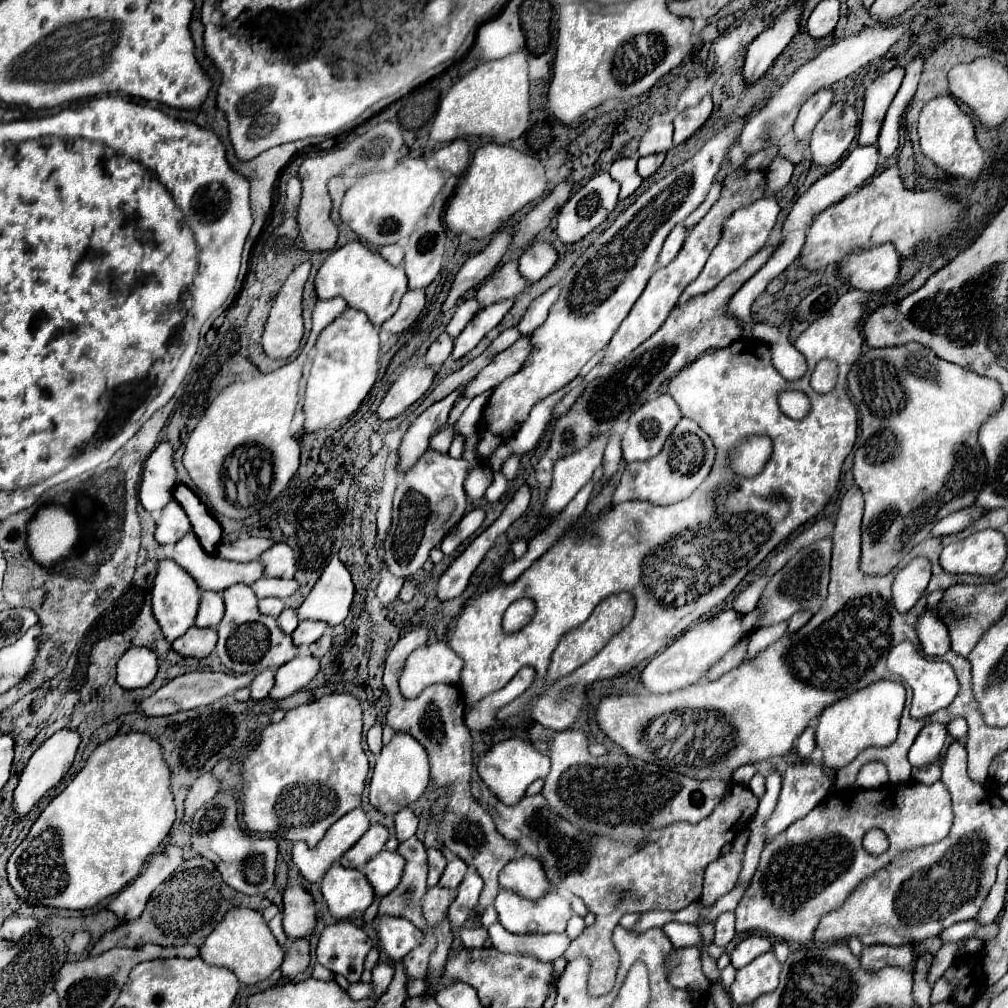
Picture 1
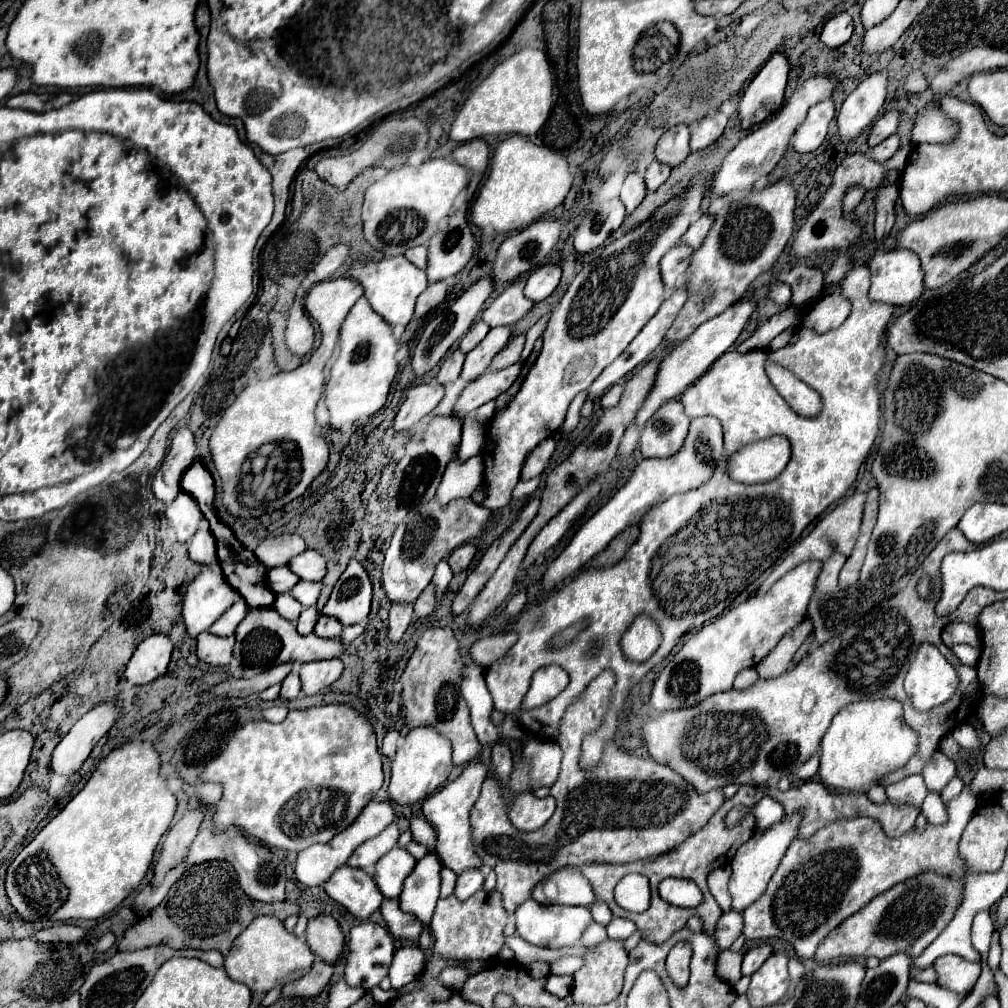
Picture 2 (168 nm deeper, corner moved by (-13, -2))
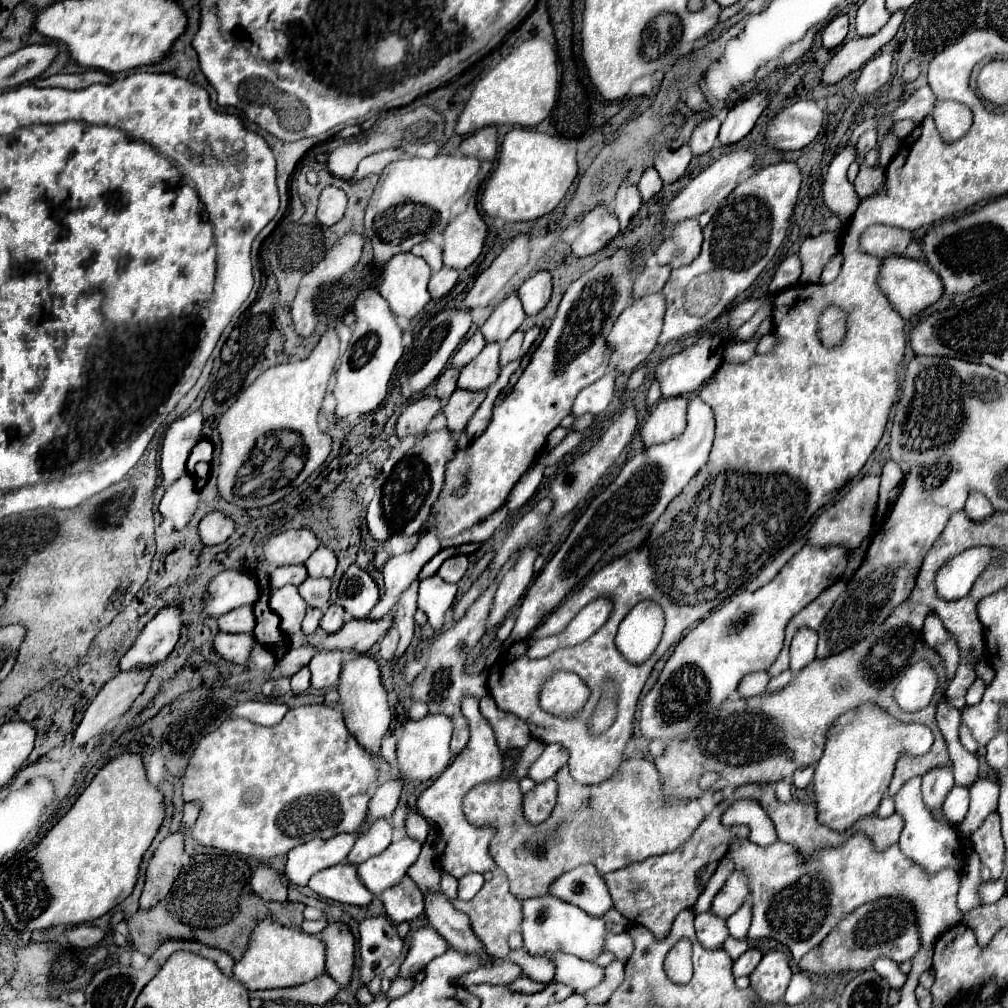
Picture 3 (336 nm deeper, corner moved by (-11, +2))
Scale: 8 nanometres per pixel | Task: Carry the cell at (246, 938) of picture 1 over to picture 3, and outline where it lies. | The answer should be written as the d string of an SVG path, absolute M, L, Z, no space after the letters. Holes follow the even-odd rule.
M266 918L254 926L248 948L244 956L234 964L232 972L234 978L248 990L298 986L324 972L324 944L320 938L314 938L298 928L292 930Z

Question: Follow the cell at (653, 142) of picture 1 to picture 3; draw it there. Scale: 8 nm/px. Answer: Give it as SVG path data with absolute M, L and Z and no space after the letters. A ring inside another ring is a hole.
M688 144L680 146L678 150L670 150L662 146L654 158L654 168L658 170L664 182L674 182L684 174L690 160L692 160L692 152Z

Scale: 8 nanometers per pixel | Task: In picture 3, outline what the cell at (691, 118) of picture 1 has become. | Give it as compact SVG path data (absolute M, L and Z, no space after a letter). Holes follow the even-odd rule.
M716 116L702 120L702 122L694 128L692 138L690 138L690 148L692 148L692 152L694 152L696 156L708 152L708 150L714 146L714 142L716 142L716 138L718 138L718 128L720 128L720 120L718 120Z

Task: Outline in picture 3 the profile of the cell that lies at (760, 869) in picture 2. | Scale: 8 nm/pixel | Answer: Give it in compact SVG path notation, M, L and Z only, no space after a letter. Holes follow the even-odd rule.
M734 870L728 876L722 890L716 894L712 902L712 912L728 918L748 900L748 896L750 896L750 882L746 880L746 874Z

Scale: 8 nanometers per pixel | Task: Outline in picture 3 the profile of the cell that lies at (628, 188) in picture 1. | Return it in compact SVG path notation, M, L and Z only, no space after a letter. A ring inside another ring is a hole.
M622 182L622 186L618 188L618 194L616 194L616 200L614 200L614 212L620 220L622 230L628 226L630 218L638 212L640 204L642 204L642 198L640 198L640 192L638 192L636 184Z

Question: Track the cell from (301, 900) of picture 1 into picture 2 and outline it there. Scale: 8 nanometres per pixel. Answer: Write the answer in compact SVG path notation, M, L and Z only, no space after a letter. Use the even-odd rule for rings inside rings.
M320 914L310 920L306 930L306 942L312 952L328 964L334 964L344 950L344 934L338 922L328 914Z

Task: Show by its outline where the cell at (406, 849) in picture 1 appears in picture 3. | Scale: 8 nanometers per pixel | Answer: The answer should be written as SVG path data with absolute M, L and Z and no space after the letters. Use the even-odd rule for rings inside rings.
M410 812L408 818L406 818L406 834L414 840L418 840L420 844L426 842L426 836L428 836L428 830L430 830L430 824L416 812Z

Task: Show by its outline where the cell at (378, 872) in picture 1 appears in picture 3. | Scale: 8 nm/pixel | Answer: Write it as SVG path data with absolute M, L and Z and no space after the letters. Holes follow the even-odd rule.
M402 838L392 842L382 854L366 860L358 866L358 874L364 886L374 894L380 896L386 888L398 884L402 876L406 876L408 868L420 856L420 844L412 838Z

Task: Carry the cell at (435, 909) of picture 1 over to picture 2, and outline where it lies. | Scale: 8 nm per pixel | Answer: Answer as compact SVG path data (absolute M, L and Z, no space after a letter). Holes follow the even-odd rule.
M480 890L474 896L470 896L468 900L460 902L456 896L448 896L448 898L440 898L430 922L430 932L432 932L432 942L434 948L432 952L440 954L440 956L448 956L448 958L460 958L460 960L492 960L498 956L500 948L504 946L504 926L508 922L508 912L502 904L502 894L496 890Z

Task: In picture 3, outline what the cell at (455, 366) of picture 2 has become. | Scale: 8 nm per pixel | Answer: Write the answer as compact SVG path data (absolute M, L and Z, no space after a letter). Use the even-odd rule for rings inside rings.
M448 366L440 376L438 376L438 380L436 380L436 396L440 398L440 400L446 400L454 390L456 390L456 382L458 382L458 374L460 374L460 370L458 368L454 368L454 366Z

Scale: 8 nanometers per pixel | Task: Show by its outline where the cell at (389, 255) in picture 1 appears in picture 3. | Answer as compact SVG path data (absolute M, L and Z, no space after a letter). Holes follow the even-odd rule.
M430 240L422 242L422 244L416 244L412 248L412 254L420 256L426 260L426 264L432 268L432 272L438 272L442 268L442 248Z

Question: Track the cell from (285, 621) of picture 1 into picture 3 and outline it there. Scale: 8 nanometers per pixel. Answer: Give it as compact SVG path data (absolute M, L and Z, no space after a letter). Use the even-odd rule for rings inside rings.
M308 608L304 620L302 620L302 632L304 634L314 634L318 630L318 624L320 624L320 618L322 618L322 610L318 608Z

